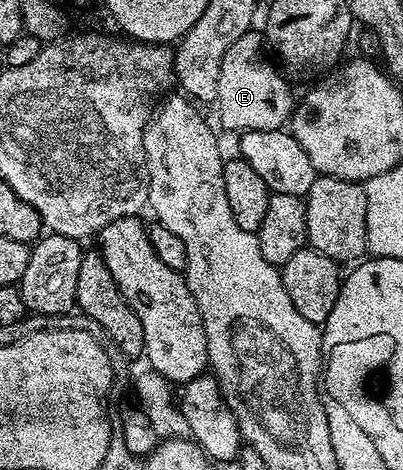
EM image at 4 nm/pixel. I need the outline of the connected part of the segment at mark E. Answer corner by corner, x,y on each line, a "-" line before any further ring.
252,29
244,37
240,37
240,41
236,41
236,45
232,45
228,53
224,53
224,61
220,65
216,100
218,119
233,133
252,129
276,131
285,128
296,106
296,97
294,99
289,85
286,84
287,76
273,62
270,64
268,60
261,59
264,39
259,32
258,35
257,30

